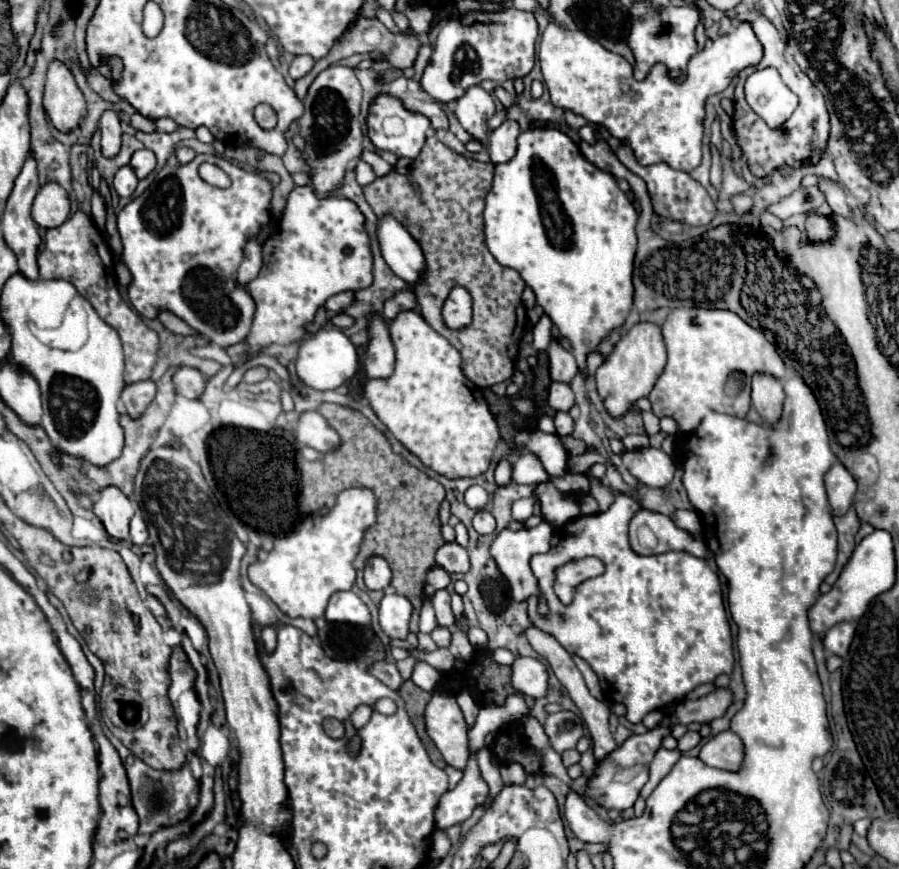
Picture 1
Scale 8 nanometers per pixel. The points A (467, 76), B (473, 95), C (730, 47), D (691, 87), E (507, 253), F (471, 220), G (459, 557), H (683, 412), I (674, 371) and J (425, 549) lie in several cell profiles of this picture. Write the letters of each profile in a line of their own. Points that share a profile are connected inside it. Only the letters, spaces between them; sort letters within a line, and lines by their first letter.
A
B
C D
E
F
G
H I
J

